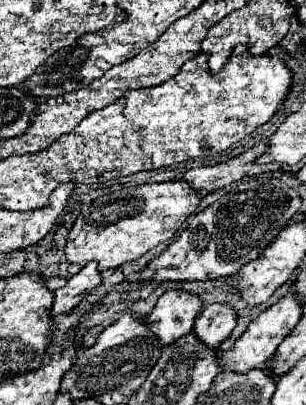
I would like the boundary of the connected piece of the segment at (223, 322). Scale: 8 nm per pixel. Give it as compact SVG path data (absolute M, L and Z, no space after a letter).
M212 303L212 305L206 305L198 315L194 333L202 337L202 341L208 347L220 347L220 343L228 339L228 335L236 327L236 321L238 321L238 313L232 305Z

